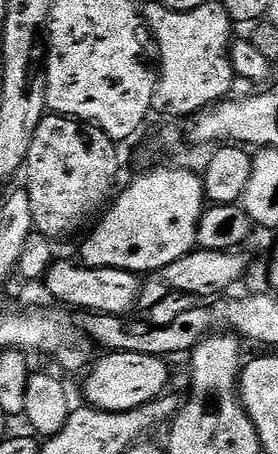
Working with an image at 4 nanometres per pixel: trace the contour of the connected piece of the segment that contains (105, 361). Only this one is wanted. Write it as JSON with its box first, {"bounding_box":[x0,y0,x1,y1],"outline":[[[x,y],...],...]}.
{"bounding_box":[84,352,169,412],"outline":[[[110,352],[97,364],[97,369],[85,380],[84,403],[104,412],[126,412],[144,404],[150,404],[159,396],[166,395],[169,384],[168,359],[148,356],[142,352]]]}

